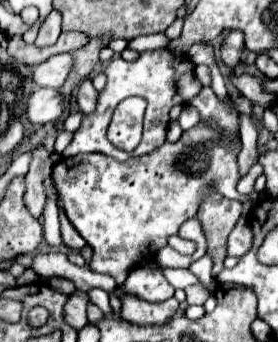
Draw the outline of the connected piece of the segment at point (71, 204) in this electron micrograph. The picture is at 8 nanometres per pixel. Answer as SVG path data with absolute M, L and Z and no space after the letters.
M197 124L191 130L185 130L177 142L165 142L157 150L145 156L135 156L125 162L117 162L111 156L93 152L77 154L73 158L61 158L51 170L51 182L57 196L57 208L65 212L73 228L85 238L93 248L93 258L89 268L99 274L109 274L117 280L117 286L125 282L127 272L137 268L143 260L155 260L155 254L161 246L167 244L171 234L177 234L181 224L195 216L199 202L211 190L221 192L229 200L239 200L243 208L253 208L255 202L249 196L237 192L239 170L237 170L237 148L229 148L217 140L217 134L211 124Z

